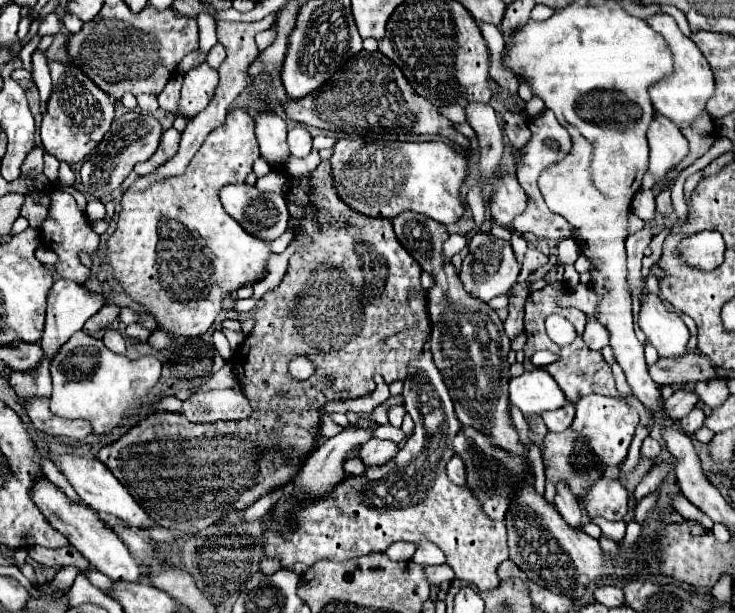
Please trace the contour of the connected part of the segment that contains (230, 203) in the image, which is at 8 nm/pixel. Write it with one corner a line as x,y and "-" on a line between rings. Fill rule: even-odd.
225,185
219,191
219,199
221,199
225,211
235,221
239,221
241,227
251,235
257,235
261,239
271,241
271,239
277,239
287,229
287,221
289,221
287,203
277,193
261,193
261,191
257,191
255,187
249,187
249,185

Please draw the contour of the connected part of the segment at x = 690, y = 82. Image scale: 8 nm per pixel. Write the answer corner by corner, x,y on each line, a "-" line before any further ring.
661,13
661,15
649,17
647,21
657,33
661,33
665,37
665,41
669,43
669,47
673,51
673,61
675,61
673,75
651,85
651,89
649,89
651,103
657,113
661,113
663,117
669,117
669,121
673,121
677,127
691,125
693,121
697,121
697,117
703,117
703,113
707,111
707,101
713,95
715,81
713,81
711,67
709,67
707,59
701,55
701,51
697,49
697,45
681,33
681,29
677,27
673,17

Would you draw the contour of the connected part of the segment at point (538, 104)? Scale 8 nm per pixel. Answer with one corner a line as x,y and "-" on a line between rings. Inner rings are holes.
533,97
531,101
527,101
527,103
525,103
525,115
527,115
529,119
533,119
533,117
541,115
543,111
545,111
545,103
543,103
539,97

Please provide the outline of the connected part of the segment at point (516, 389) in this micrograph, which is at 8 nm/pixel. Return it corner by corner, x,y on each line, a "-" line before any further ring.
545,369
525,371
509,381
509,399
523,415
541,415
567,405
561,387

